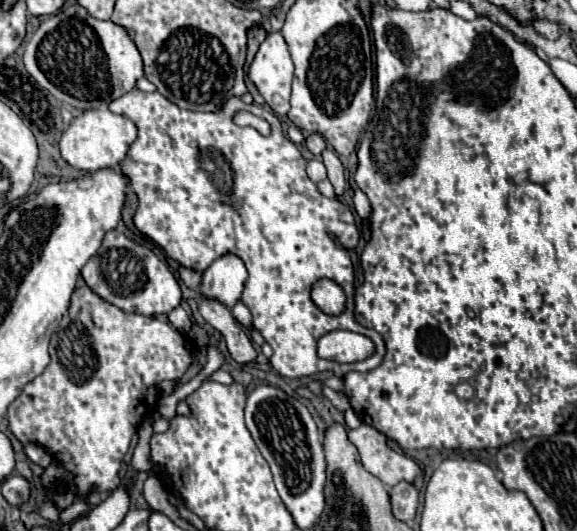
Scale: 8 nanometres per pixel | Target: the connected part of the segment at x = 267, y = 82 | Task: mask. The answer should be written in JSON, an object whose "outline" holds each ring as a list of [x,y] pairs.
{"outline":[[[272,32],[260,44],[256,52],[248,78],[254,82],[258,92],[264,96],[266,104],[278,114],[286,116],[290,100],[290,84],[294,76],[294,64],[286,48],[286,40],[280,32]]]}

